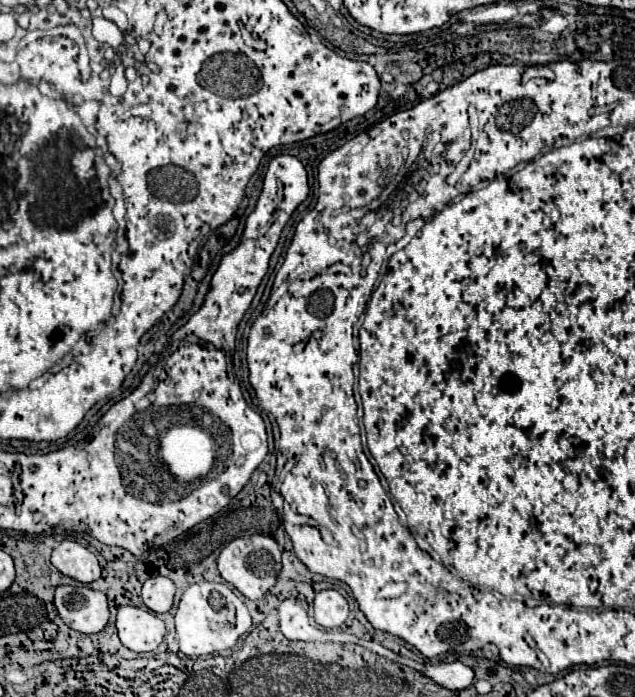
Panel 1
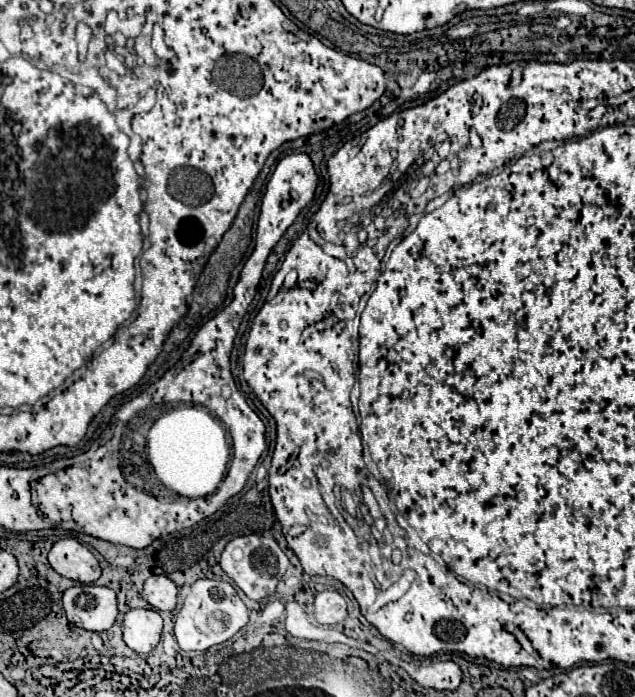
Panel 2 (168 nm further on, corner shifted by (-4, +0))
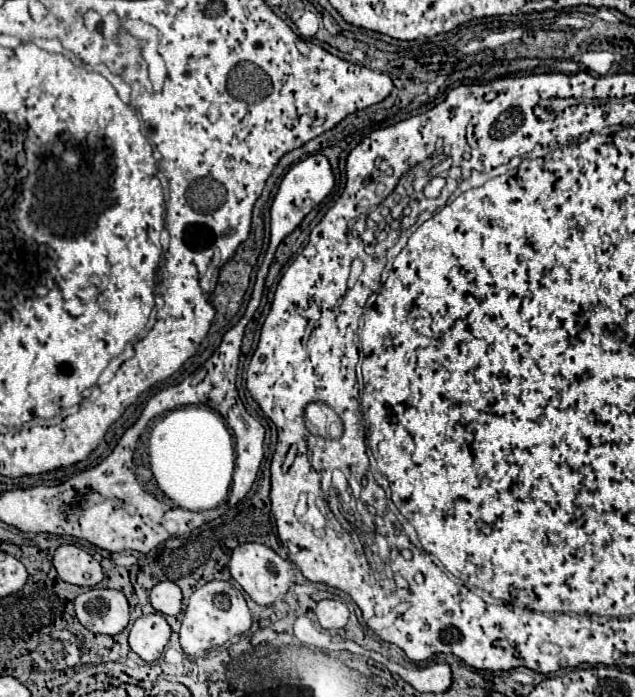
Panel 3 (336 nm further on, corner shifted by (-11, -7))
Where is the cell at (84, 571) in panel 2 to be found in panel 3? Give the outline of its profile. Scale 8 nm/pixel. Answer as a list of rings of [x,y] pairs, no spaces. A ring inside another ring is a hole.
[[[63,544],[55,550],[53,566],[59,578],[69,584],[93,588],[103,580],[101,564],[91,554],[73,544]]]

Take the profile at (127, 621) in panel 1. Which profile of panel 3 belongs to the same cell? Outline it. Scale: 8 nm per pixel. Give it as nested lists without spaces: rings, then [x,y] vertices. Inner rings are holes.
[[[149,614],[137,618],[135,624],[131,626],[129,646],[145,662],[153,662],[167,646],[169,636],[171,636],[171,628],[167,620],[161,614]]]

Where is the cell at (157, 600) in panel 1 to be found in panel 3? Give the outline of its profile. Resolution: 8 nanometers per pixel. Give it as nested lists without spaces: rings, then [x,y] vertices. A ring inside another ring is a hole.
[[[171,580],[155,584],[151,590],[151,606],[165,616],[177,616],[181,612],[181,598],[179,586]]]

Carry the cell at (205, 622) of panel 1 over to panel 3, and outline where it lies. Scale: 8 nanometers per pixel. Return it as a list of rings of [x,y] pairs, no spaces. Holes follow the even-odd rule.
[[[207,582],[205,586],[197,588],[185,608],[183,622],[181,622],[181,648],[185,654],[199,654],[211,650],[215,646],[223,646],[233,636],[239,636],[251,628],[251,612],[245,604],[245,598],[239,588],[231,582]]]

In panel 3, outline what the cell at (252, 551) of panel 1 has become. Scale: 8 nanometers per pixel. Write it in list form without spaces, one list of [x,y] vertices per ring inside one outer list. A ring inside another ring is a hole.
[[[247,542],[247,544],[241,544],[233,550],[231,560],[229,560],[229,572],[257,604],[269,606],[281,594],[287,592],[287,588],[291,584],[291,578],[293,578],[293,564],[289,560],[283,560],[275,550],[271,550],[265,544]]]

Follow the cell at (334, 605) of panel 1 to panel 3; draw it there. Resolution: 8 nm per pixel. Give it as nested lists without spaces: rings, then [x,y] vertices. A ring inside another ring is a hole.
[[[321,600],[317,604],[317,618],[325,630],[339,630],[349,620],[349,608],[337,600]]]

